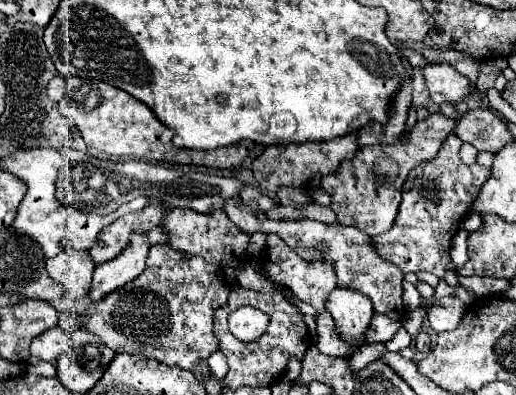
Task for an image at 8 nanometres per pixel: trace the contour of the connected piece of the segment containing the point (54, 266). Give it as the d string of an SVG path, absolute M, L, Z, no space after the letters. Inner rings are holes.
M61 252L47 260L47 274L59 282L71 300L87 296L93 276L93 260L89 252Z

